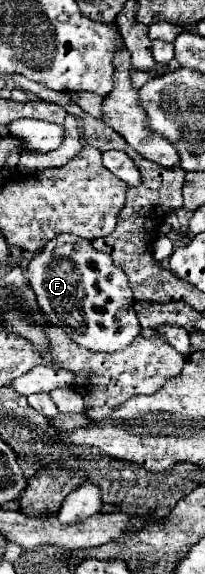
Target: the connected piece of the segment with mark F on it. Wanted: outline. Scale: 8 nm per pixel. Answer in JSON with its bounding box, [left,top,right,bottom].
[26,234,138,352]

